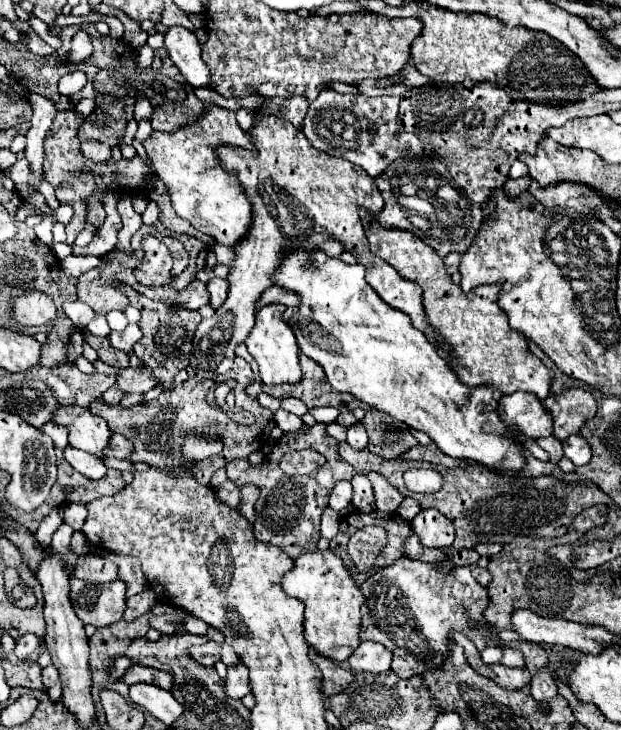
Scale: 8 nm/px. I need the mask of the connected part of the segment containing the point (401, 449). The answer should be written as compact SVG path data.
M367 411L363 427L369 435L369 451L383 459L401 459L405 451L417 445L417 439L409 433L409 427L391 419L381 411Z

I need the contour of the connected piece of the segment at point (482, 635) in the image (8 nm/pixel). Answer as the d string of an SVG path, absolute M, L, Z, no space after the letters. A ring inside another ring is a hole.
M403 557L391 567L373 573L361 585L361 593L365 597L361 607L361 639L383 643L393 653L391 671L403 679L411 679L431 667L443 665L451 645L449 631L465 633L479 651L501 645L501 639L495 633L469 627L469 621L475 621L481 627L489 625L483 615L489 603L487 589L473 579L469 567L453 567L451 573L443 573L437 571L435 563L421 563Z

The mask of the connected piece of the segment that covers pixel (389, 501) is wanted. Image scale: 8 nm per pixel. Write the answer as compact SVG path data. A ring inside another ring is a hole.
M369 473L367 477L371 479L373 489L375 489L377 509L379 511L395 511L399 507L399 503L403 501L403 495L395 487L391 487L385 477L381 477L377 473Z

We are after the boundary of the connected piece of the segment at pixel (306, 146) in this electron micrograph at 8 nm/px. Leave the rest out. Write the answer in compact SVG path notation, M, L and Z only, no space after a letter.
M255 115L255 119L257 121L251 129L255 151L239 147L219 147L217 151L221 165L227 171L239 171L239 181L243 183L245 195L253 205L253 227L247 239L235 247L235 261L227 277L229 295L225 303L211 319L203 319L195 331L189 361L197 375L203 379L213 379L231 369L235 347L243 343L253 329L255 303L259 295L273 285L271 277L279 267L279 259L285 255L283 247L287 247L287 251L295 249L311 233L323 231L333 233L335 239L345 245L345 251L355 255L357 263L365 265L367 283L387 305L409 315L411 325L423 331L443 357L451 357L451 347L447 347L447 343L439 339L439 333L427 325L421 287L397 275L393 267L369 251L359 209L367 209L373 215L383 209L383 197L375 181L353 163L329 157L327 153L313 149L307 137L285 119L269 115Z

